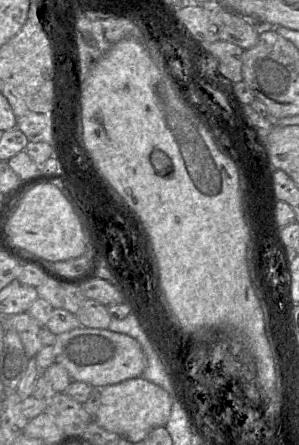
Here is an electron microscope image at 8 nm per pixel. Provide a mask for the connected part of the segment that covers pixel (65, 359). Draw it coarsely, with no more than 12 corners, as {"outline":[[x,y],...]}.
{"outline":[[79,327],[56,336],[56,362],[93,387],[142,376],[131,336]]}

